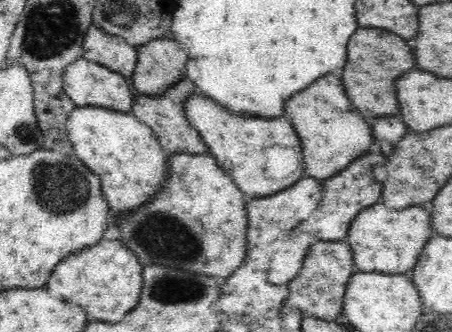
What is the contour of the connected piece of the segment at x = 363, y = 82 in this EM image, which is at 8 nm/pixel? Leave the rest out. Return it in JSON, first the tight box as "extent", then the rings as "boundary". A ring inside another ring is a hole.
{"extent":[340,27,416,118],"boundary":[[[359,27],[348,40],[347,60],[340,72],[343,89],[351,104],[364,118],[398,116],[396,79],[416,67],[411,42],[388,30]]]}

